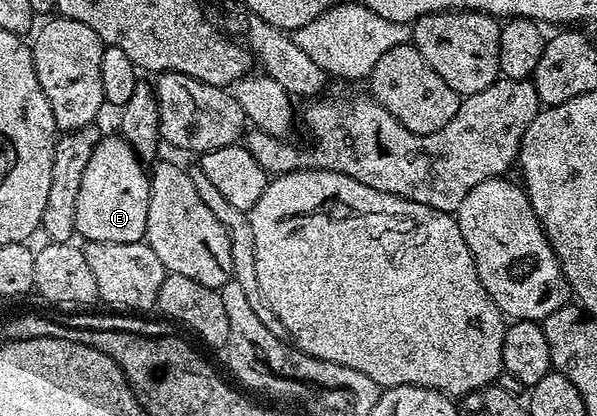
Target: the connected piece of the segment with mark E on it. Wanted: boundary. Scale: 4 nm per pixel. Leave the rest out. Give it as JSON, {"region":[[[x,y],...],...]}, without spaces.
{"region":[[[103,135],[88,158],[84,178],[80,178],[80,194],[76,194],[74,231],[83,241],[136,242],[146,235],[150,177],[143,161],[121,135]]]}

